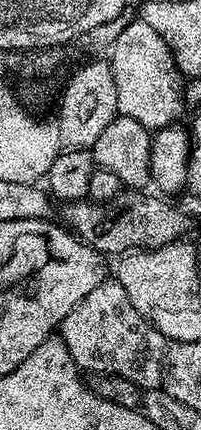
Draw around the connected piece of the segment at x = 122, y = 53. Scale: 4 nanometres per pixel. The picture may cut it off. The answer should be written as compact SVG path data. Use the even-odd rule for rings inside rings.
M137 18L121 34L109 49L109 63L113 70L113 83L117 86L117 113L125 118L134 118L148 130L167 128L176 123L183 112L184 77L175 65L165 38L149 26L142 18Z

